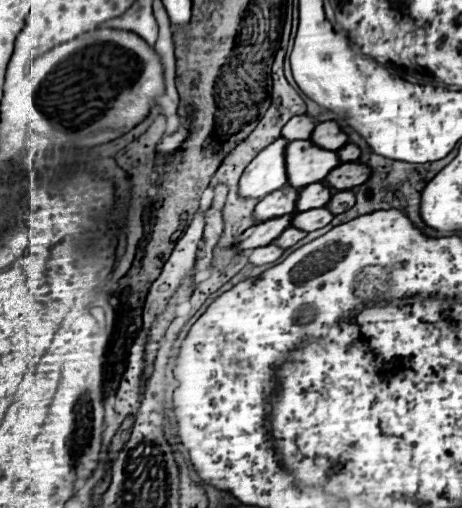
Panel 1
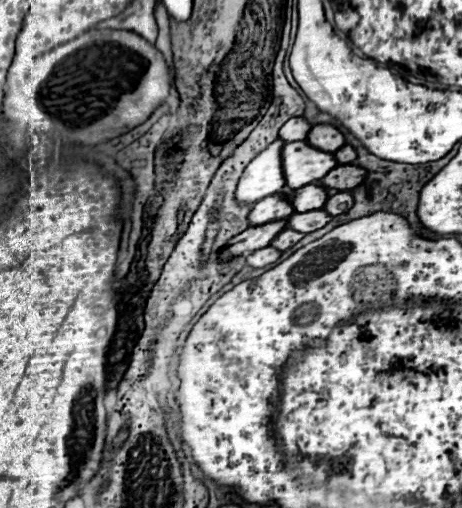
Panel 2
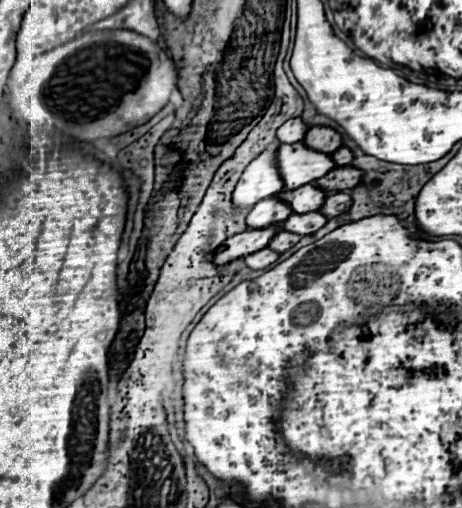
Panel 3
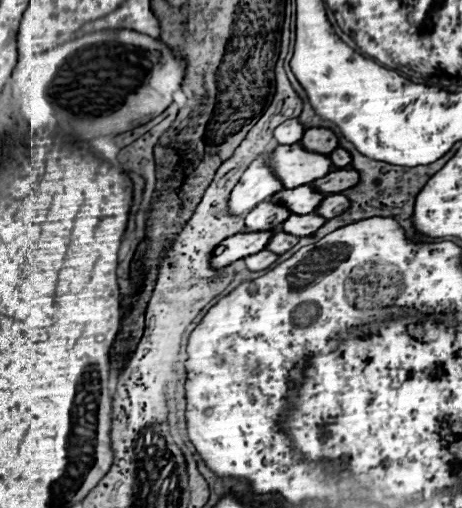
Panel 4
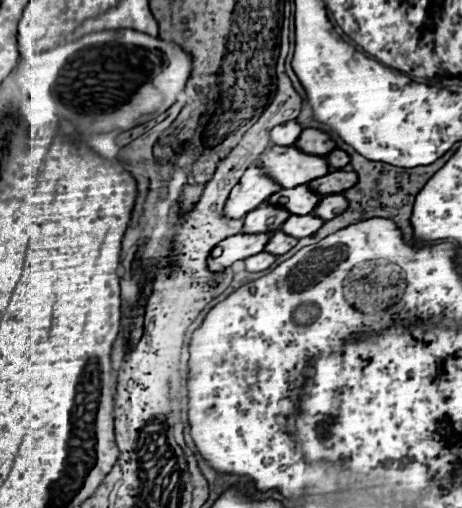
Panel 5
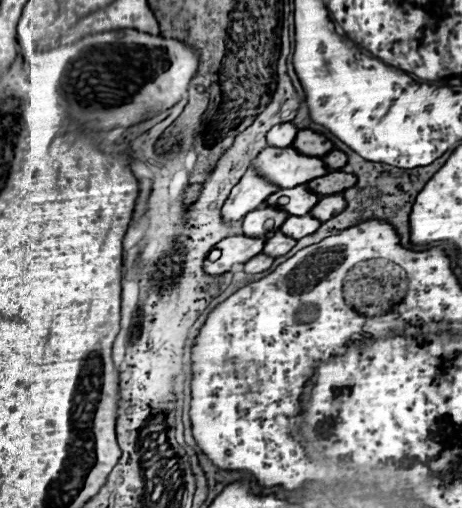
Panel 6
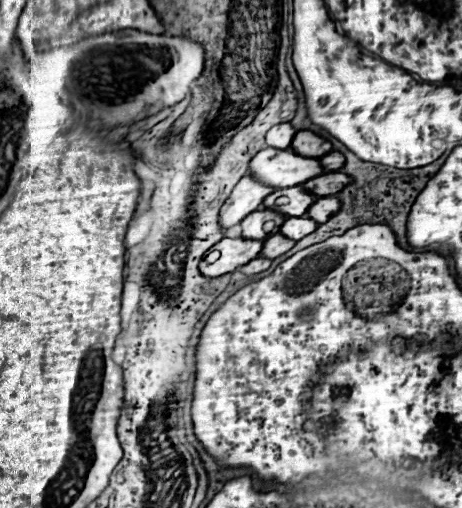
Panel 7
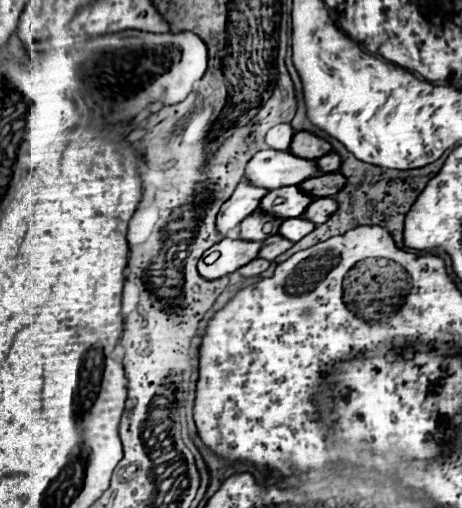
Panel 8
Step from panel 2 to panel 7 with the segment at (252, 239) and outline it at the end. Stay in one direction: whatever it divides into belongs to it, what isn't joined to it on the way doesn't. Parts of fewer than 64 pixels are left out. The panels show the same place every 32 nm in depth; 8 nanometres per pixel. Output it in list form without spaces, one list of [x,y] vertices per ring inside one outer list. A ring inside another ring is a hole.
[[[224,238],[212,246],[220,252],[220,258],[214,264],[200,262],[200,272],[208,278],[218,278],[228,272],[234,272],[238,266],[248,264],[262,250],[262,240],[244,240],[244,238]]]

